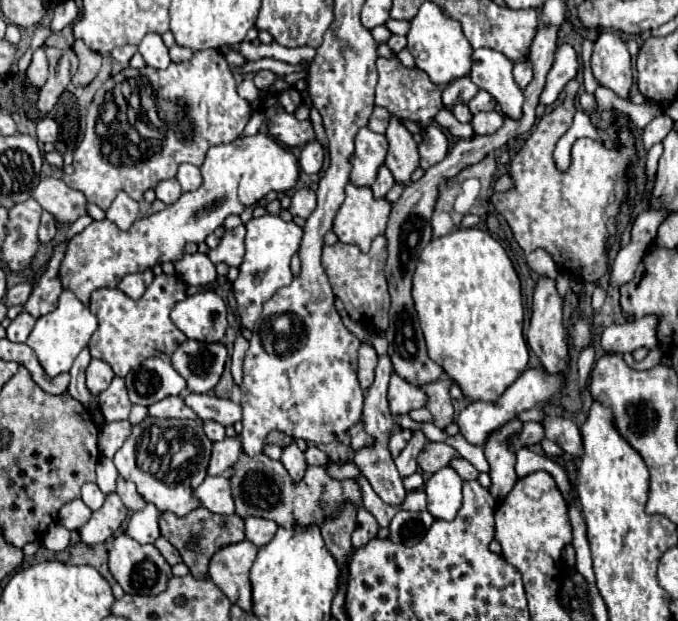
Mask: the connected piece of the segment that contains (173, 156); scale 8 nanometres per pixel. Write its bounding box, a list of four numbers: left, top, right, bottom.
[61,49,251,211]

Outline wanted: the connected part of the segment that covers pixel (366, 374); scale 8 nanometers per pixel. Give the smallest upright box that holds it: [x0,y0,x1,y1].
[359,343,377,389]

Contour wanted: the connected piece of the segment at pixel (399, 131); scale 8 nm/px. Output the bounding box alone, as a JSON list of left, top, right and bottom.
[385,117,419,185]

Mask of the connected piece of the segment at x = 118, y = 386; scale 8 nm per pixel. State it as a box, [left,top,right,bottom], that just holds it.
[99,377,131,421]

